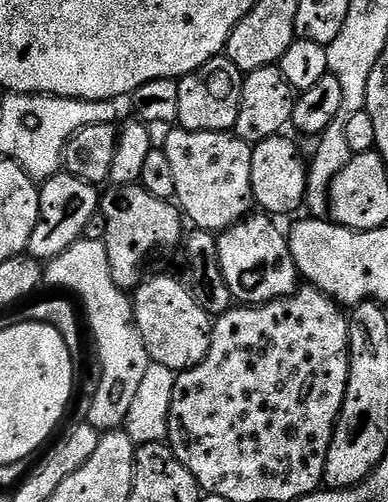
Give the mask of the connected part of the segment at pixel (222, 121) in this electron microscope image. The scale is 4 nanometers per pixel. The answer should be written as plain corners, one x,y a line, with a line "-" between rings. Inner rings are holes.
226,55
209,59
197,71
178,78
181,91
177,115
178,128
191,133
226,133
234,130
237,111
241,111
241,87
245,74

